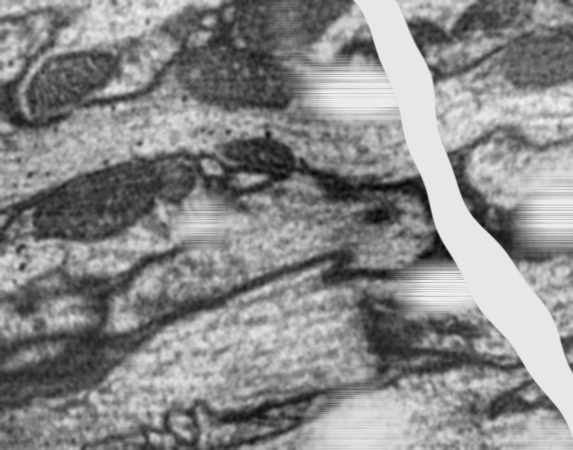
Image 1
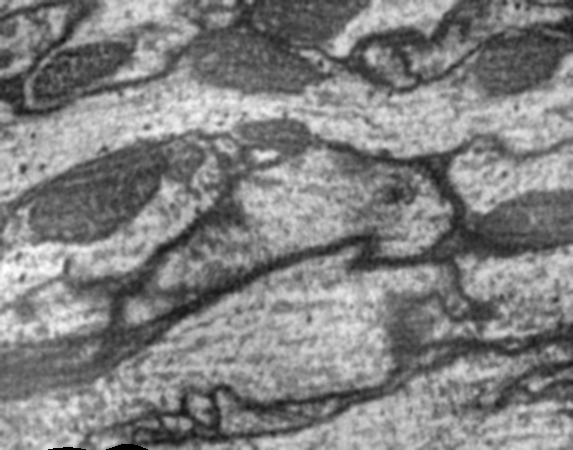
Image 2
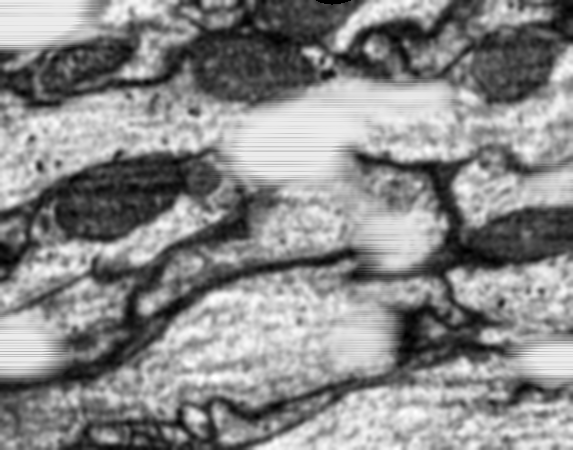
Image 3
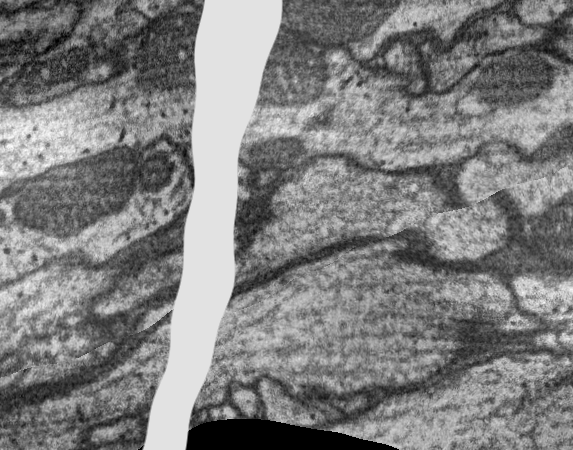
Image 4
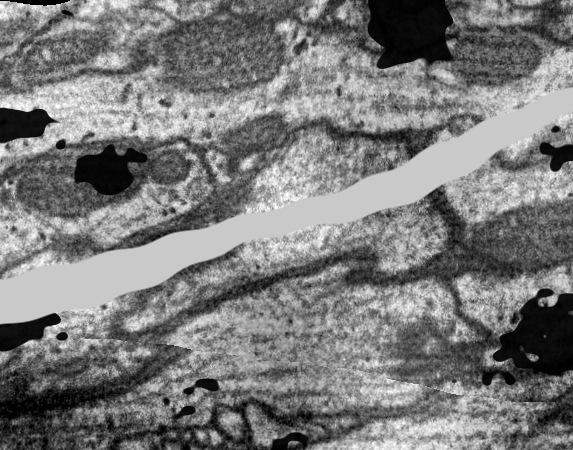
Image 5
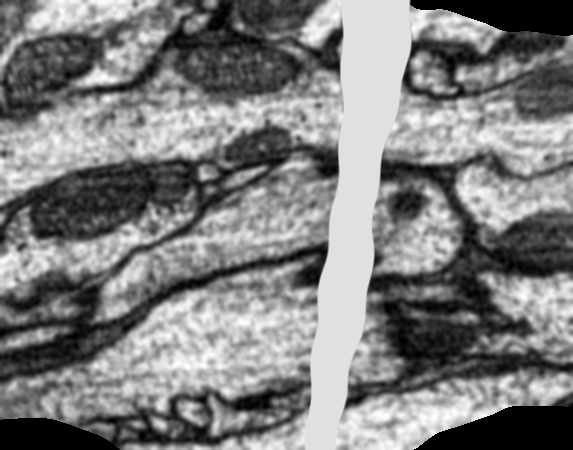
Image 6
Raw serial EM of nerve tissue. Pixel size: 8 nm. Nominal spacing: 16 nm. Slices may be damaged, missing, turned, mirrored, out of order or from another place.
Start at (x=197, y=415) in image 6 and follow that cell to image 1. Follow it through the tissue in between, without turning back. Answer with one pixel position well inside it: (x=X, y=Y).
(x=181, y=424)

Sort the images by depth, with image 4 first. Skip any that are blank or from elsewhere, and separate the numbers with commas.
4, 5, 3, 2, 1, 6

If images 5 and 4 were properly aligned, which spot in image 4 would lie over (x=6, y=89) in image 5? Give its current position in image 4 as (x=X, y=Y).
(x=6, y=108)

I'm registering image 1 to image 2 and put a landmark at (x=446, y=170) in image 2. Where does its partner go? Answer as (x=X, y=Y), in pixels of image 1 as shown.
(x=465, y=165)

